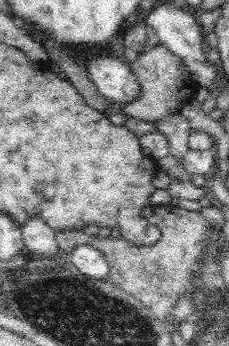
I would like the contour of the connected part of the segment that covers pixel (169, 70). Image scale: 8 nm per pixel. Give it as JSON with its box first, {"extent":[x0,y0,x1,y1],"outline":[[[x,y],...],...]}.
{"extent":[121,44,199,123],"outline":[[[162,44],[148,47],[128,65],[141,86],[140,96],[121,104],[124,113],[129,117],[155,123],[173,112],[181,113],[182,106],[195,97],[199,88],[199,84],[191,77],[184,61],[168,51]]]}

